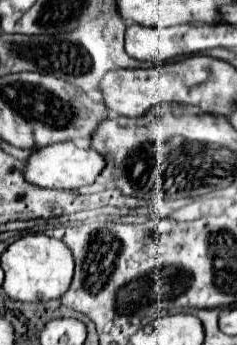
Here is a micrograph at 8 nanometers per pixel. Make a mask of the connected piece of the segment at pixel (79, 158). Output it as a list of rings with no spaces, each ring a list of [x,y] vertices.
[[[79,137],[79,139],[71,139],[71,141],[75,141],[75,145],[73,143],[55,143],[55,145],[37,149],[29,157],[27,167],[23,171],[25,179],[37,187],[49,187],[49,189],[79,189],[79,187],[95,183],[99,173],[105,169],[107,161],[97,151],[91,151],[91,147],[89,147],[91,139]]]

